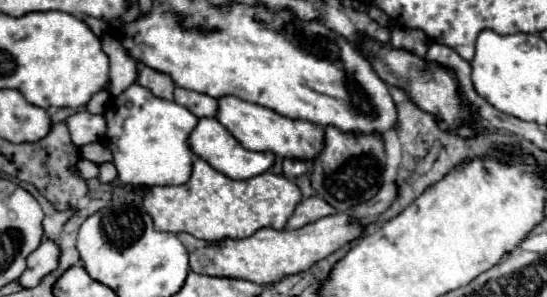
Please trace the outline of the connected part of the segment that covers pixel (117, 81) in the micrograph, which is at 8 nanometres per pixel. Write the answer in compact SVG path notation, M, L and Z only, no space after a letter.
M103 38L103 52L109 56L111 62L111 82L107 92L111 96L119 96L137 80L137 62L123 50L123 46L113 38Z

